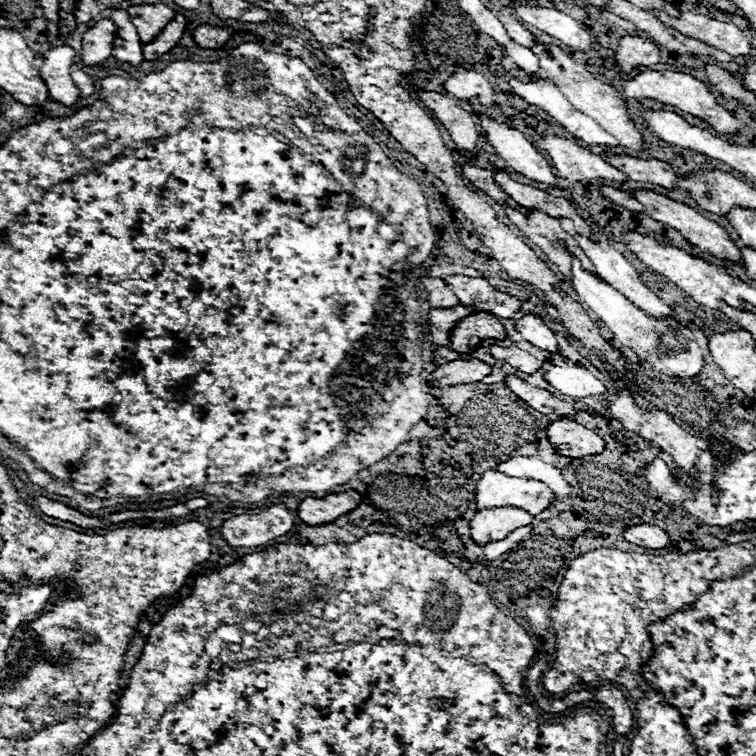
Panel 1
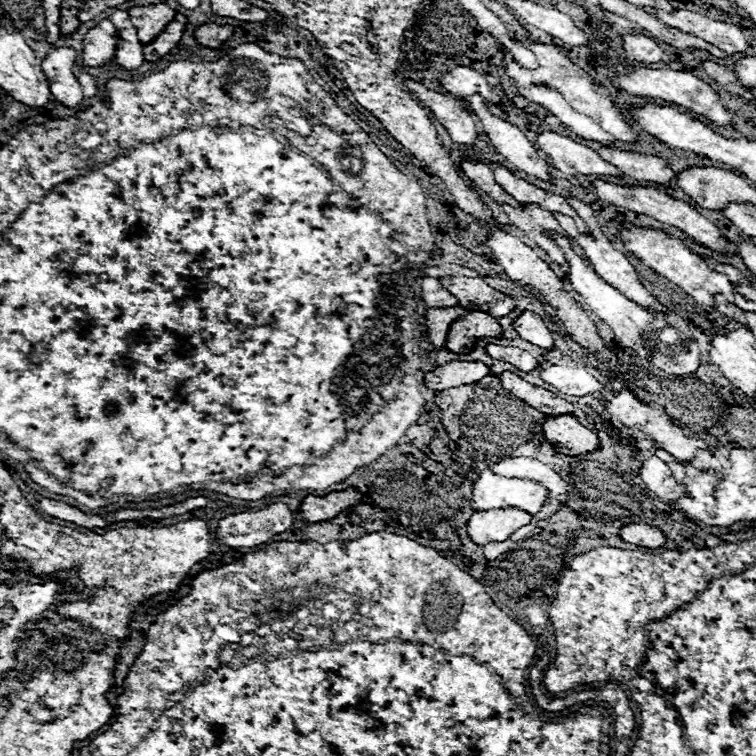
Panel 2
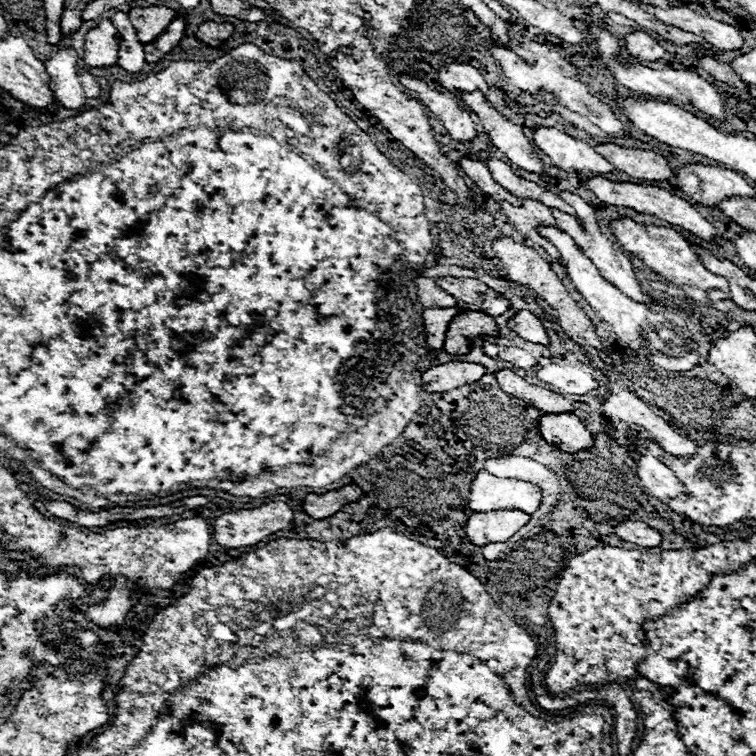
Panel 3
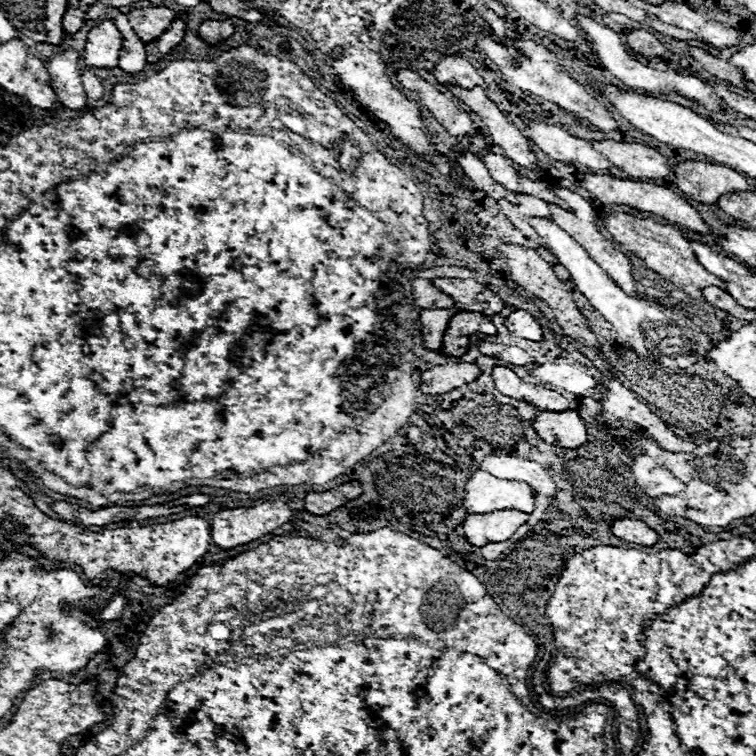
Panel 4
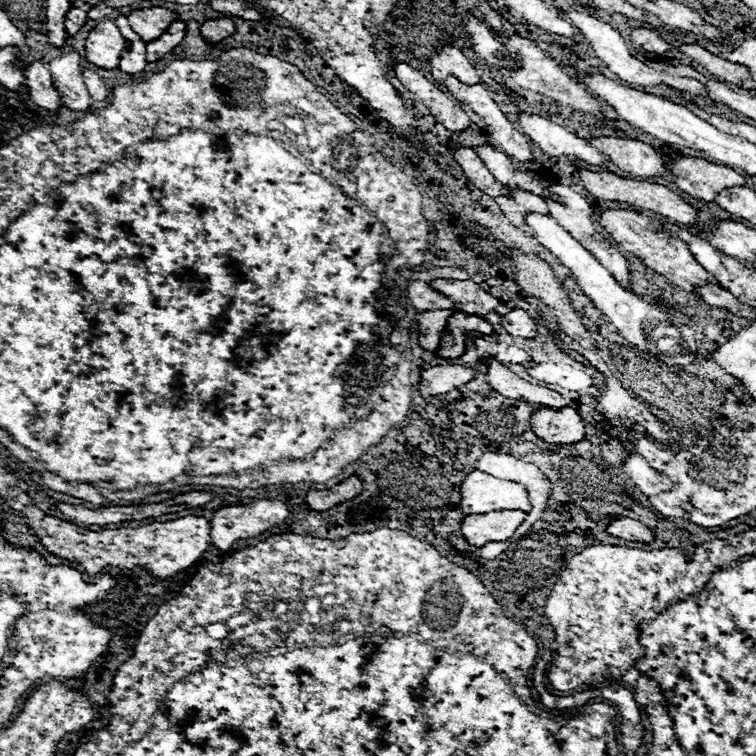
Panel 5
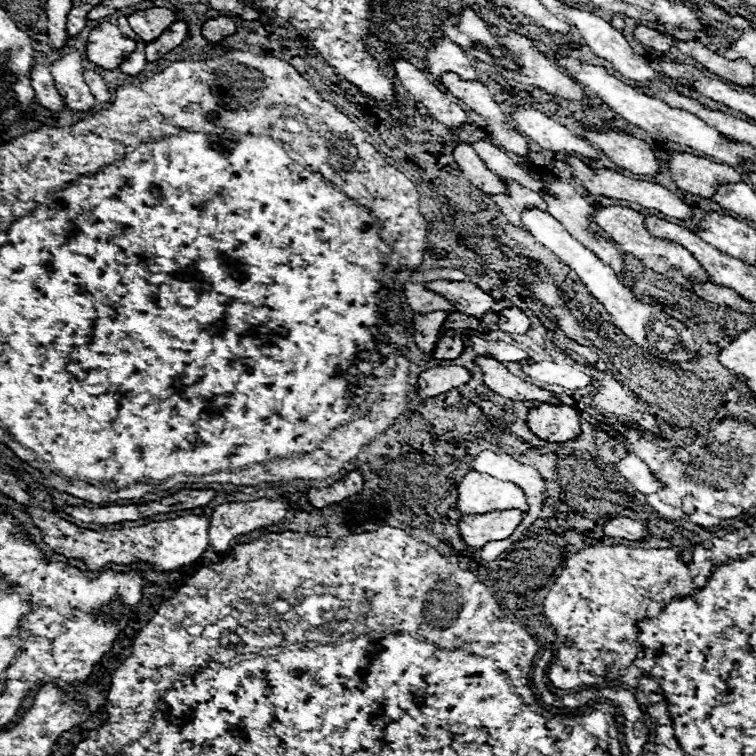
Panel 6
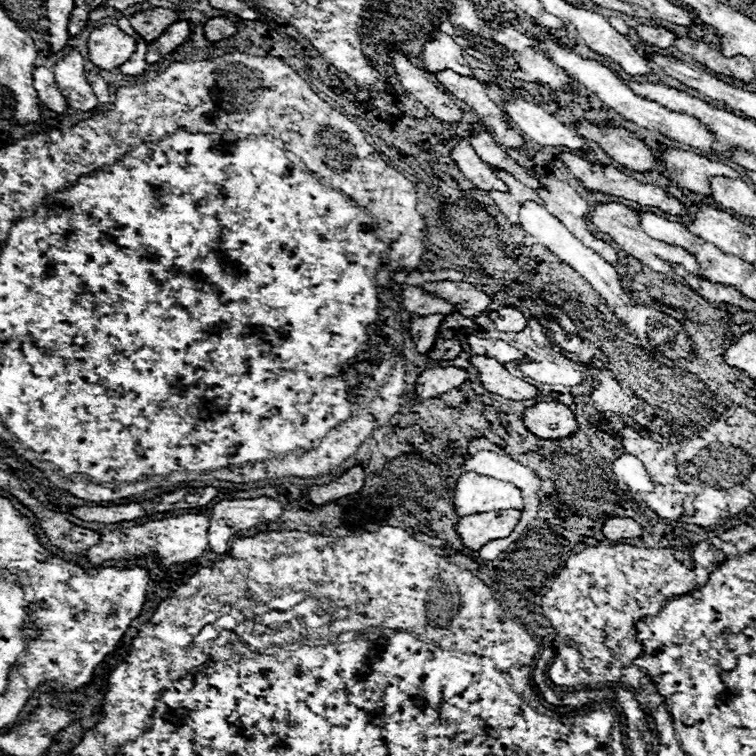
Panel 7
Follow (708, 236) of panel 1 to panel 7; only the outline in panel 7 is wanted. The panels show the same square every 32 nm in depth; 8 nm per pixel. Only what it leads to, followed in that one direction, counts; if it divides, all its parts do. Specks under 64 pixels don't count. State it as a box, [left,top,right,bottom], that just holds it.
[560,152,686,214]

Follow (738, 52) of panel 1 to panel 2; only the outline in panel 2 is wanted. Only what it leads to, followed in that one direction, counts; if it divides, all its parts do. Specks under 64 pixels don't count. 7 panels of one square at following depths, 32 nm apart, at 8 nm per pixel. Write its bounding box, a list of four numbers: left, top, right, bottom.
[644,8,746,54]

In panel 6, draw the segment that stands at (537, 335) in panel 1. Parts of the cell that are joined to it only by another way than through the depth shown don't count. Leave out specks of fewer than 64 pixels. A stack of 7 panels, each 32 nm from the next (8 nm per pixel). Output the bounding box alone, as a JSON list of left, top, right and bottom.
[496,308,530,334]

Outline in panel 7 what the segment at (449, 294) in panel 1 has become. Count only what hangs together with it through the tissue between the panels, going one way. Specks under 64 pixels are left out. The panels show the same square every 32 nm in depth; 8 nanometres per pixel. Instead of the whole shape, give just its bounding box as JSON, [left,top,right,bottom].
[402,286,454,316]

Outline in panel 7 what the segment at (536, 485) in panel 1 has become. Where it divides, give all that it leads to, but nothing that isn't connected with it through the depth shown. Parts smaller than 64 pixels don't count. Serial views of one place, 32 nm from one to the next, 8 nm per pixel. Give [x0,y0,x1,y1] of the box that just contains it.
[452,472,524,516]

